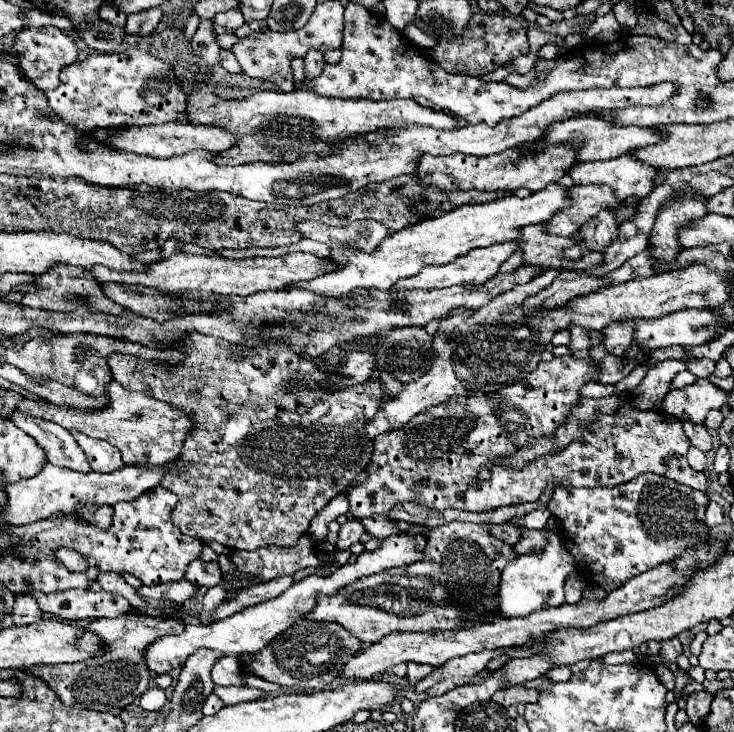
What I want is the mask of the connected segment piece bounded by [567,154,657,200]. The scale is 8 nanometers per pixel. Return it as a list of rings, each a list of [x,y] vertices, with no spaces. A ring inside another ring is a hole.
[[[623,154],[613,160],[603,162],[583,162],[573,164],[567,174],[575,184],[605,184],[611,186],[619,200],[627,196],[645,198],[653,190],[653,178],[657,170],[653,166],[633,160],[631,154]]]

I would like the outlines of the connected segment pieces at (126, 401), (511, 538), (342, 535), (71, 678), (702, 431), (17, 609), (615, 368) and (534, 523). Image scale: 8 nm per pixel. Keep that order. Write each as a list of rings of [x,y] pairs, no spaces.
[[[115,380],[109,382],[107,398],[109,398],[107,408],[99,408],[97,412],[59,406],[59,404],[51,404],[45,400],[33,400],[27,396],[21,398],[17,408],[23,414],[51,420],[67,430],[77,428],[87,436],[109,440],[113,446],[117,446],[121,450],[125,464],[157,464],[157,466],[161,466],[179,456],[185,436],[193,428],[193,424],[185,412],[181,412],[179,408],[175,408],[167,402],[149,398],[141,392],[127,392]]]
[[[505,522],[501,526],[491,526],[491,534],[497,536],[497,538],[501,538],[501,540],[505,540],[507,544],[517,544],[519,538],[521,538],[519,528],[513,526],[513,524],[509,524],[509,522]]]
[[[351,518],[347,520],[345,524],[341,524],[341,530],[339,530],[339,540],[337,540],[337,548],[349,548],[351,544],[359,542],[361,536],[365,534],[365,528],[359,520]]]
[[[133,612],[129,616],[119,618],[91,620],[87,630],[99,634],[101,640],[107,644],[107,652],[103,656],[95,656],[79,664],[35,666],[29,668],[29,672],[45,680],[57,692],[63,704],[71,708],[93,708],[99,712],[109,712],[131,704],[137,696],[141,696],[147,690],[149,670],[143,658],[143,650],[157,638],[163,638],[167,634],[181,634],[185,630],[185,624],[177,618],[159,618]]]
[[[683,418],[683,424],[685,424],[685,434],[689,436],[693,446],[701,448],[703,452],[709,452],[713,448],[711,446],[711,436],[709,436],[709,432],[707,432],[707,428],[703,424],[693,424],[687,418]]]
[[[17,594],[15,596],[15,606],[13,606],[13,622],[15,624],[31,624],[39,622],[43,618],[41,608],[37,608],[37,600],[29,594]]]
[[[603,344],[591,348],[591,358],[595,362],[599,362],[601,376],[597,380],[601,384],[615,384],[615,382],[623,380],[633,368],[639,366],[637,360],[627,360],[627,358],[621,358],[621,356],[613,356],[611,352],[605,352]]]
[[[547,508],[538,509],[524,516],[524,518],[514,518],[512,522],[520,527],[528,529],[541,530],[546,526],[548,519],[552,516]]]

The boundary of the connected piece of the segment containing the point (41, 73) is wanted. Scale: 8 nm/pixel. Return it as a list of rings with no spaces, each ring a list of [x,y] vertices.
[[[51,26],[19,30],[19,34],[15,36],[15,42],[13,42],[13,52],[19,54],[19,68],[23,70],[23,74],[39,90],[45,90],[45,92],[49,88],[57,88],[61,68],[65,68],[67,64],[73,64],[77,60],[77,48],[75,48],[73,40],[59,28],[51,28]]]

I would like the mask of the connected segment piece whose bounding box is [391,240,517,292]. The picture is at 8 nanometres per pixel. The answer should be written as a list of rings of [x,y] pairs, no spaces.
[[[503,242],[503,244],[493,244],[487,248],[475,248],[473,252],[455,258],[449,264],[443,266],[425,266],[417,276],[411,278],[403,278],[399,280],[391,292],[407,292],[407,290],[433,290],[433,288],[447,288],[447,286],[457,286],[457,284],[465,284],[465,286],[473,286],[477,288],[477,284],[485,284],[497,270],[499,266],[517,250],[517,242]]]

